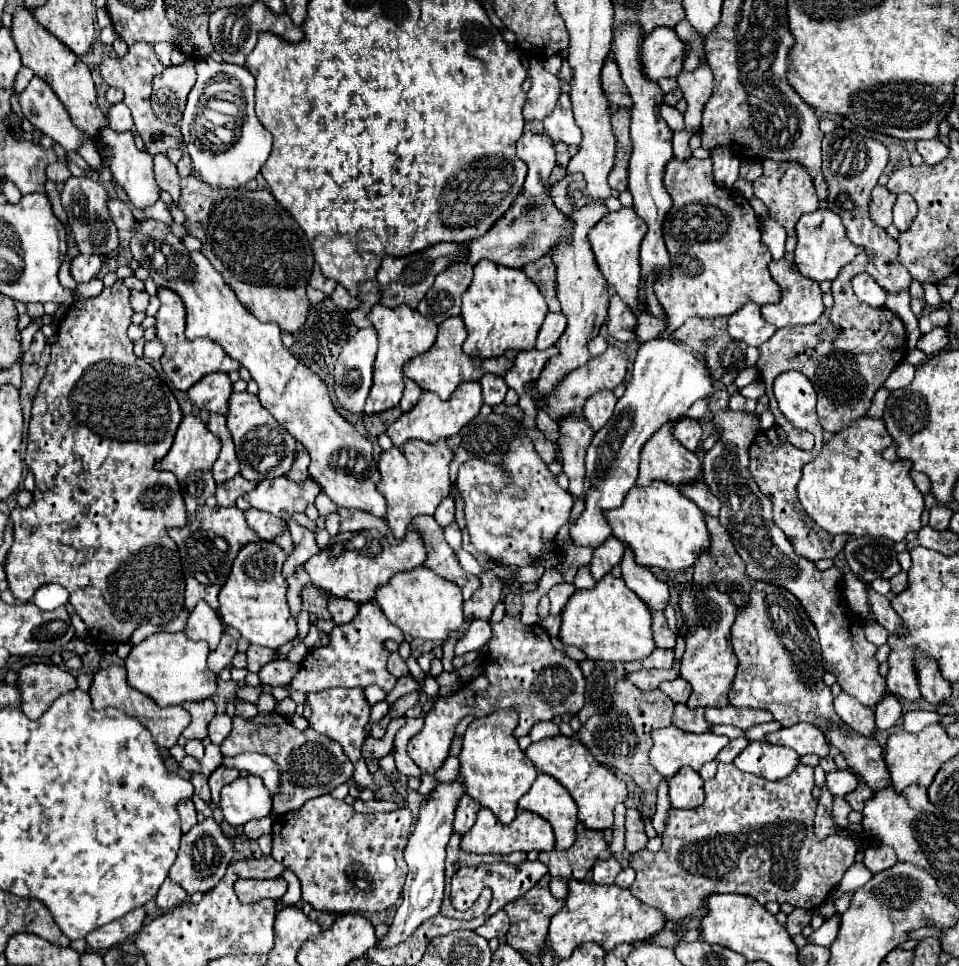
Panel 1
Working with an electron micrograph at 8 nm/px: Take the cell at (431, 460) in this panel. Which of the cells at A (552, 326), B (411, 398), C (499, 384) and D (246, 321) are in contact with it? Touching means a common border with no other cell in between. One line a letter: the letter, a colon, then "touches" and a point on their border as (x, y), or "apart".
A: apart
B: apart
C: apart
D: touches (378, 490)

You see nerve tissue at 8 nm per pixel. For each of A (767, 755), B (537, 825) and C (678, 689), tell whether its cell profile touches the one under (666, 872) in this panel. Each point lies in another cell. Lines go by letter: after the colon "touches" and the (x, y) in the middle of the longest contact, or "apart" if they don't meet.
A: touches (760, 775)
B: apart
C: apart

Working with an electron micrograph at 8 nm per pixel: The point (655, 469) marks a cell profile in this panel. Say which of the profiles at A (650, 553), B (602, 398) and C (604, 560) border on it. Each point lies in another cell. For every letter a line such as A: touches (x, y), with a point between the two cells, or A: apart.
A: touches (657, 479)
B: apart
C: apart

